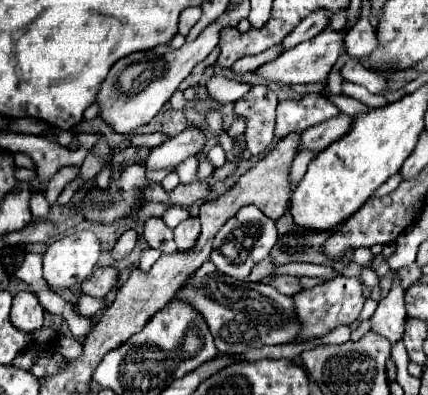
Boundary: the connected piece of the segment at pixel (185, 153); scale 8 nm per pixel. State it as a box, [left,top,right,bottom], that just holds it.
[143,127,205,171]

